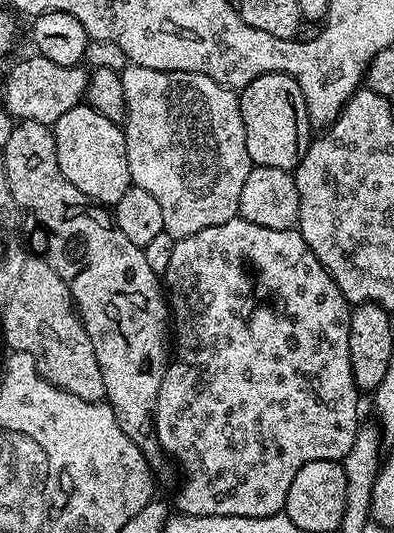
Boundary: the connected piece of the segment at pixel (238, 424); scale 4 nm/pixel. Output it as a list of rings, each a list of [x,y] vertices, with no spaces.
[[[242,219],[226,221],[217,227],[205,227],[205,231],[197,231],[197,235],[178,238],[173,247],[173,256],[169,262],[169,267],[165,274],[165,297],[169,302],[169,313],[173,318],[173,356],[170,358],[167,370],[161,383],[161,391],[157,395],[157,407],[155,408],[155,438],[158,439],[159,445],[167,454],[168,458],[179,460],[179,465],[183,468],[183,473],[187,478],[183,481],[183,490],[175,497],[175,505],[180,514],[188,517],[278,517],[283,513],[283,504],[289,491],[289,483],[293,483],[293,475],[305,467],[305,463],[314,461],[337,461],[342,462],[343,457],[353,447],[353,435],[357,435],[361,418],[359,418],[359,397],[360,390],[355,388],[353,379],[353,367],[349,363],[349,323],[351,322],[352,306],[341,295],[337,283],[321,267],[317,255],[305,243],[305,239],[299,234],[298,228],[294,229],[274,229],[273,227],[257,227],[257,223],[249,223]]]

